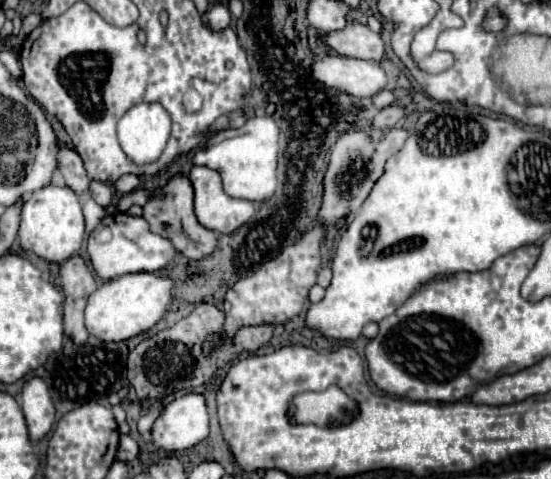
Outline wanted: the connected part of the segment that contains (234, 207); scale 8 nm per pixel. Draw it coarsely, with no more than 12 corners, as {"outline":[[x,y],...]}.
{"outline":[[193,165],[195,215],[231,233],[255,215],[251,201],[225,195],[217,171]]}

